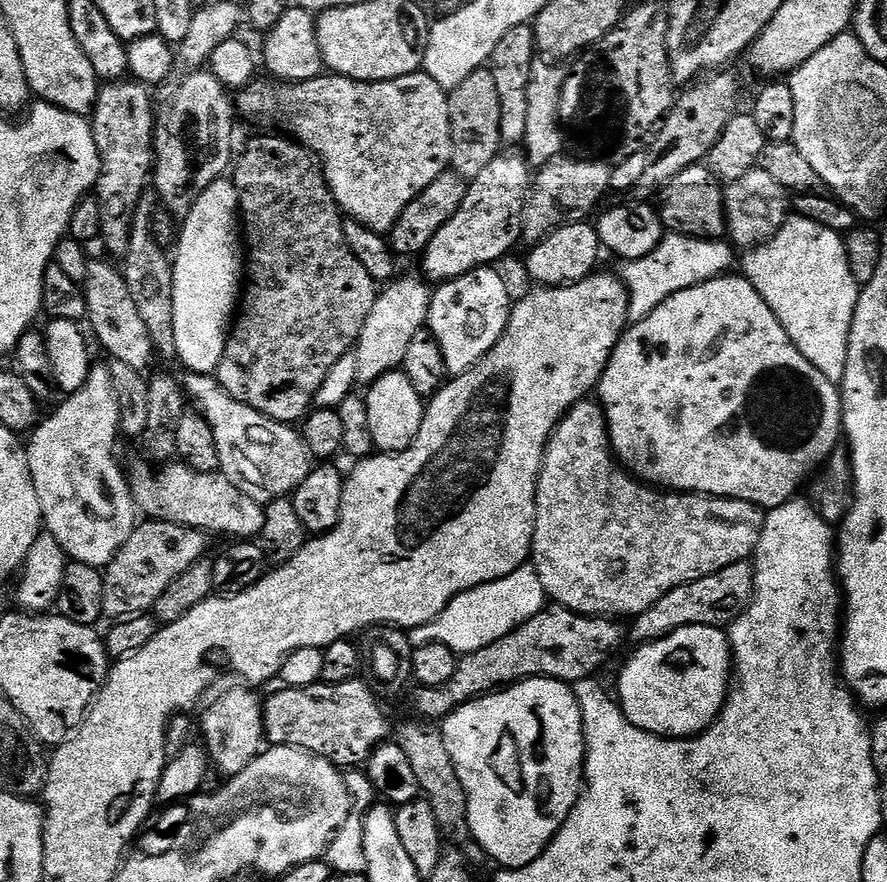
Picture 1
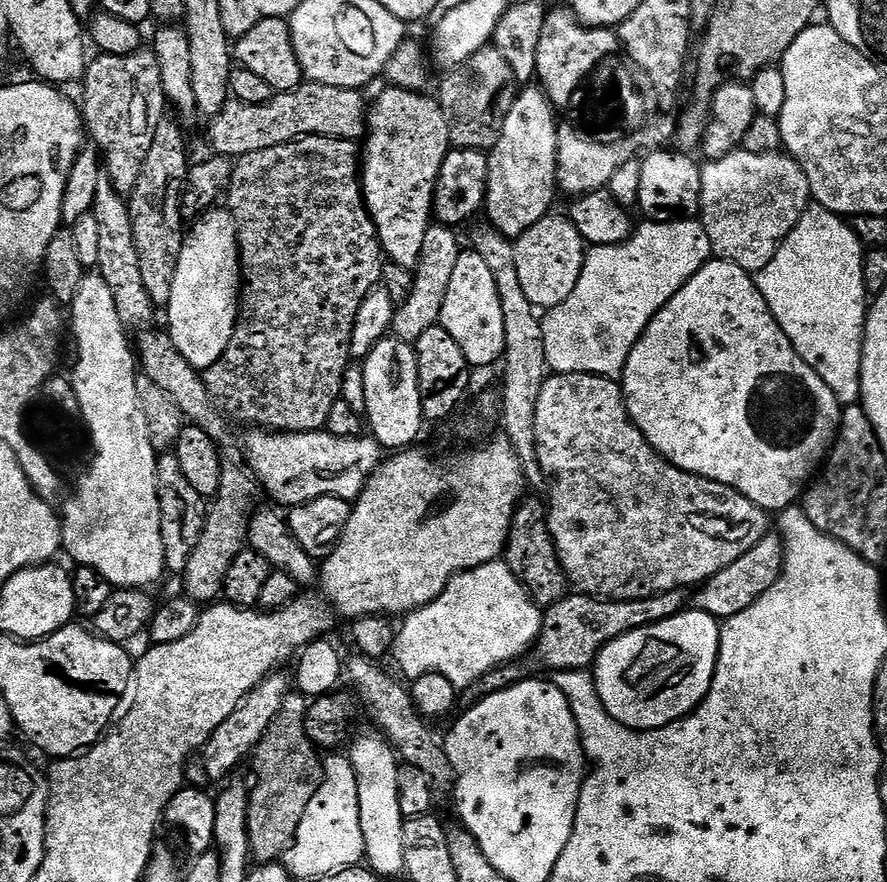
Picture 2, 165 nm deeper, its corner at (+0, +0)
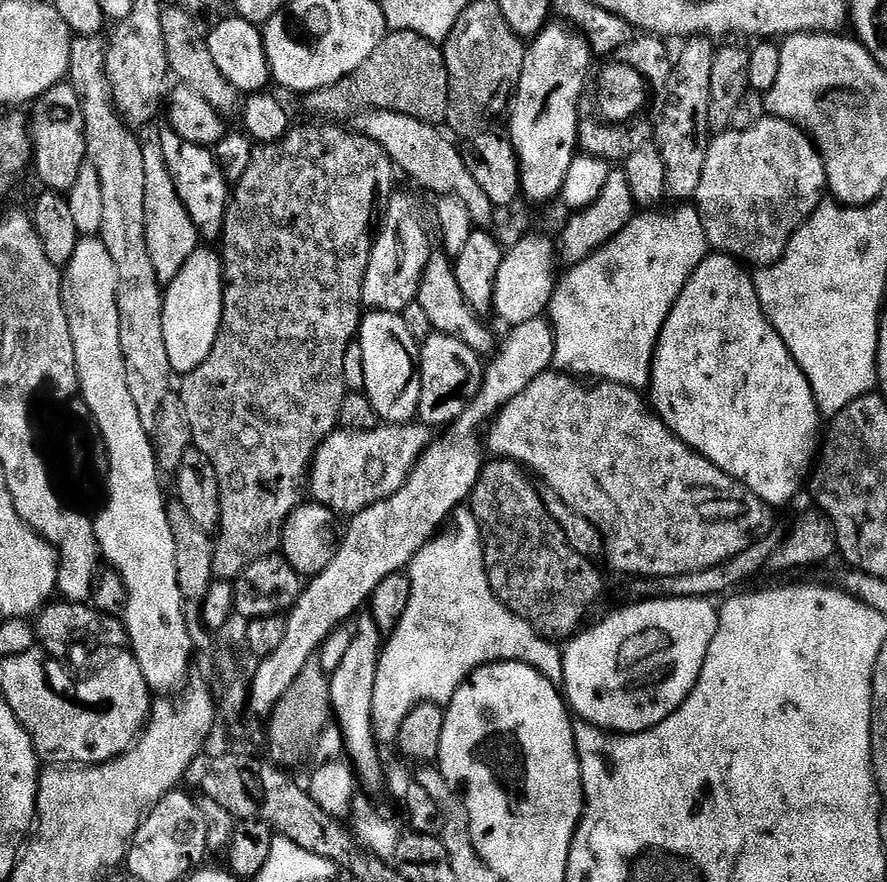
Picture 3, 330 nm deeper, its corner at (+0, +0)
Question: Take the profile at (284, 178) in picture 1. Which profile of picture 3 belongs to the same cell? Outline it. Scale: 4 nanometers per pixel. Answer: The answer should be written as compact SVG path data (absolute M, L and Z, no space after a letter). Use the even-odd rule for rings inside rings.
M312 122L309 128L293 127L278 142L273 144L256 144L250 154L250 167L246 174L234 186L228 201L228 209L224 215L224 235L222 237L222 259L224 262L224 309L222 322L218 330L218 338L206 354L206 362L195 370L187 373L184 380L179 381L178 395L186 422L192 431L192 443L195 451L206 454L210 462L214 462L214 474L218 474L220 487L220 526L214 543L214 568L212 575L218 580L235 581L250 566L250 562L258 562L258 558L273 555L280 548L280 539L284 533L284 524L294 514L298 505L305 503L306 493L310 488L310 469L312 459L316 457L318 446L333 432L340 423L340 407L346 391L344 387L344 371L342 361L346 359L346 350L357 339L362 319L362 286L366 278L366 266L370 266L372 241L374 239L374 224L372 215L376 212L376 203L387 201L393 195L392 159L378 146L378 142L370 142L362 134L353 132L348 126L328 126L319 128L319 123Z

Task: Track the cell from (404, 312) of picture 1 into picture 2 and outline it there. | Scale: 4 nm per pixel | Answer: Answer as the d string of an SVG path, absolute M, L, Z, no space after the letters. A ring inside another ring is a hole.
M433 223L426 230L426 239L422 242L422 254L417 262L410 298L398 305L392 318L392 332L395 339L414 342L426 334L426 330L437 327L442 314L442 302L446 302L446 290L450 287L450 278L454 274L454 265L462 251L460 240L453 229L446 224Z

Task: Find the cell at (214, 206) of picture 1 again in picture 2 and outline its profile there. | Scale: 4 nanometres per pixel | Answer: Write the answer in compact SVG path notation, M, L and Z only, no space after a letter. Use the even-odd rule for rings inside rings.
M217 206L205 212L187 229L178 274L174 274L174 294L166 306L167 331L174 346L197 370L214 366L230 346L234 334L240 294L240 247L236 241L236 223L227 207Z

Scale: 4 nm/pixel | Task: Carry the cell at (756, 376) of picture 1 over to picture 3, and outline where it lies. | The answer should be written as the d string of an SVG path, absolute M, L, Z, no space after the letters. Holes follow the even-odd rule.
M708 254L708 257L697 268L695 265L691 269L688 281L681 287L678 302L672 304L670 314L662 326L660 337L656 343L654 358L652 359L651 392L651 407L660 417L660 421L678 439L686 442L686 446L690 446L698 454L702 454L702 458L714 462L714 466L718 466L718 470L730 474L730 478L734 478L739 484L749 488L758 498L762 498L762 502L766 502L773 509L779 510L783 504L790 503L803 488L805 491L806 481L813 471L814 461L818 456L818 437L822 432L822 424L820 428L822 413L816 404L814 390L810 386L806 374L802 374L798 362L790 354L790 350L786 350L786 342L782 342L778 330L774 330L774 326L766 318L766 314L762 310L762 302L758 302L758 290L753 273L741 261L733 260L731 256Z

